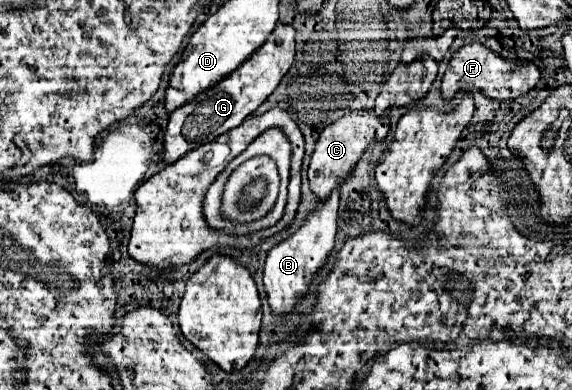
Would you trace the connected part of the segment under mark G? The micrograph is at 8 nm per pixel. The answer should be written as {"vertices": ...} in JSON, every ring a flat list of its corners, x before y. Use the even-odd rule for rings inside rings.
{"vertices":[[278,23,266,43,258,51,254,51,236,71,212,85,212,89,200,93,200,97,188,101,188,105,174,109,170,113,168,129,164,133,164,161,174,163,202,143,208,143,218,135,238,127,244,117,258,109,258,105,278,87,280,79,294,63,294,51,294,27]]}

